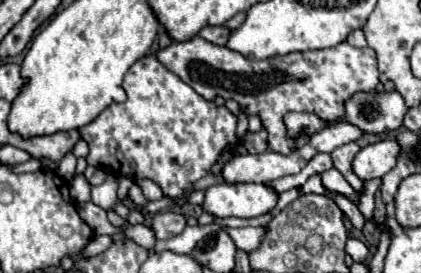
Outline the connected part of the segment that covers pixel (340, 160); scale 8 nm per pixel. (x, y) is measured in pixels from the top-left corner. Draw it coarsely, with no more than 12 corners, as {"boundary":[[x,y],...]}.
{"boundary":[[356,142],[338,146],[330,156],[334,168],[356,192],[364,182],[352,172],[352,160],[360,152]]}

